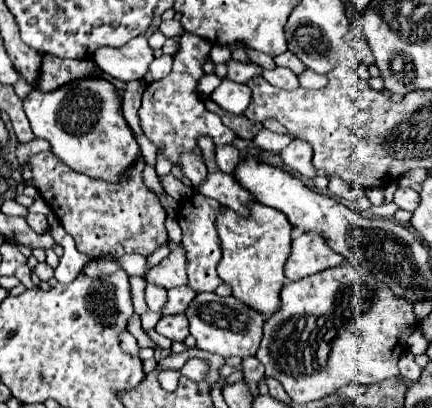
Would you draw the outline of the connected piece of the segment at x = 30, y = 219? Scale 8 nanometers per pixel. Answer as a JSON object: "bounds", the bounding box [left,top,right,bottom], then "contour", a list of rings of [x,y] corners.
{"bounds":[27,214,49,232],"contour":[[[27,214],[27,224],[31,224],[31,228],[35,232],[47,232],[49,230],[47,216],[43,216],[43,214]]]}

